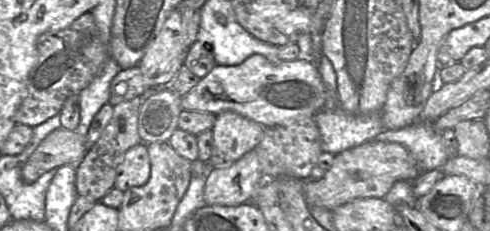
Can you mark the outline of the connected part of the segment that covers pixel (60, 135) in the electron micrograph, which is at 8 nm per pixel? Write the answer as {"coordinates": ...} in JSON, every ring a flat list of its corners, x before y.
{"coordinates":[[59,127,46,136,25,165,37,168,40,176,64,165,73,165,77,169,87,151,86,137,76,131]]}

